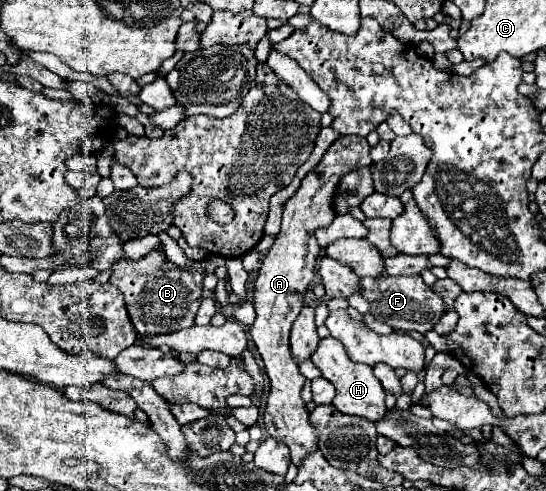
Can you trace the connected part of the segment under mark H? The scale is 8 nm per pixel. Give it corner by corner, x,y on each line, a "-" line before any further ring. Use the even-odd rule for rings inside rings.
333,337
321,339
319,345
317,345
317,351
311,355
311,361
321,369
323,377
329,379
333,383
333,387
337,389
333,405
341,413
367,417
369,421
377,421
379,417
385,415
385,411
387,411
387,407
385,407
385,391
383,391
379,379
373,375
373,369
369,365
353,363
339,339
333,339

